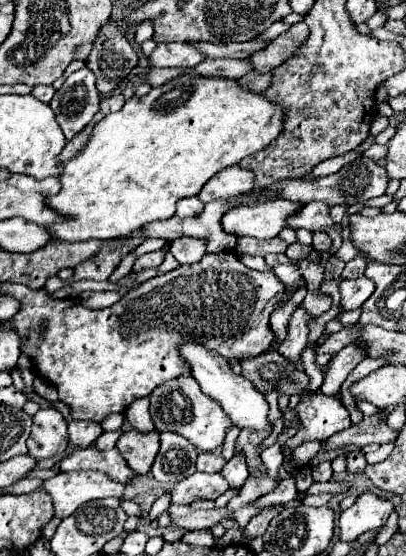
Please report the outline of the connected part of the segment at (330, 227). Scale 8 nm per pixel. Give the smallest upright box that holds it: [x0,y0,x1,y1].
[289,201,342,256]

